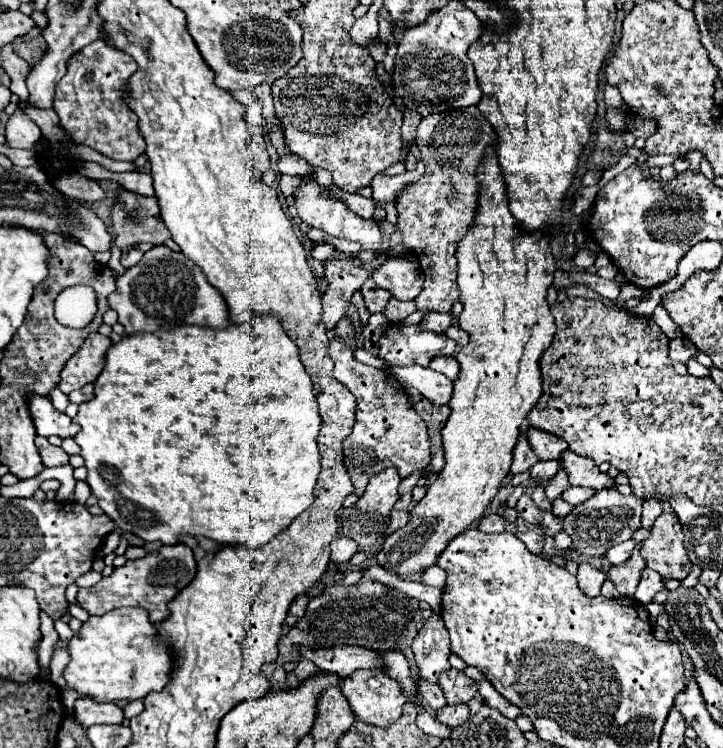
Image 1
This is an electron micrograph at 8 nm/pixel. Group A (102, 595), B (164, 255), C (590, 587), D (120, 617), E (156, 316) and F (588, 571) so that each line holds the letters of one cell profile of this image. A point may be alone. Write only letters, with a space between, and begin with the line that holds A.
A
B E
C F
D

